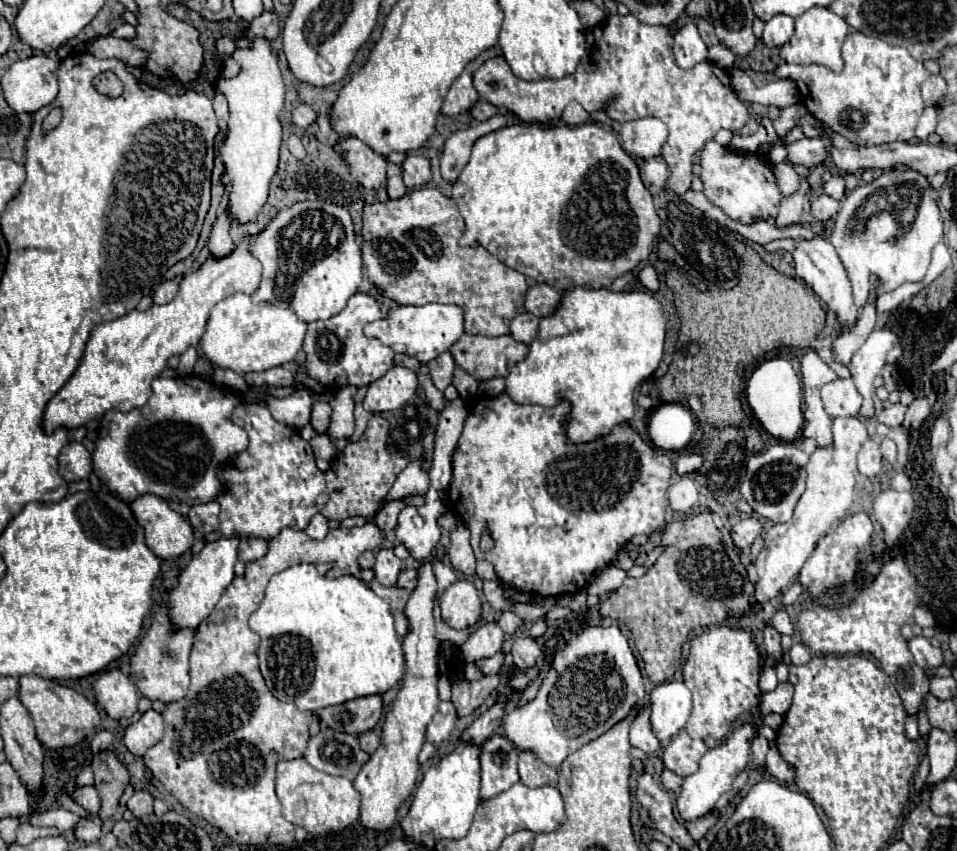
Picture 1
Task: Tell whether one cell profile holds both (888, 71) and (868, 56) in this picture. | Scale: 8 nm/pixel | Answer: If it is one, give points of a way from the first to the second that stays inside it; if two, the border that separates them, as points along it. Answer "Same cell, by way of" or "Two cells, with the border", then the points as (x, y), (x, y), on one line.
Same cell, by way of (884, 68)

